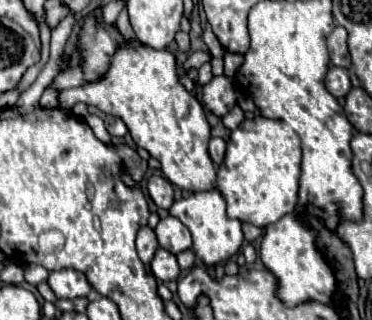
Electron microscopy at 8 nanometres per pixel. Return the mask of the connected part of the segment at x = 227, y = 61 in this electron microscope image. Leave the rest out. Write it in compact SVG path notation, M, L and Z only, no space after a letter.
M226 53L224 55L224 75L234 75L238 71L238 67L242 65L242 55L236 53Z

